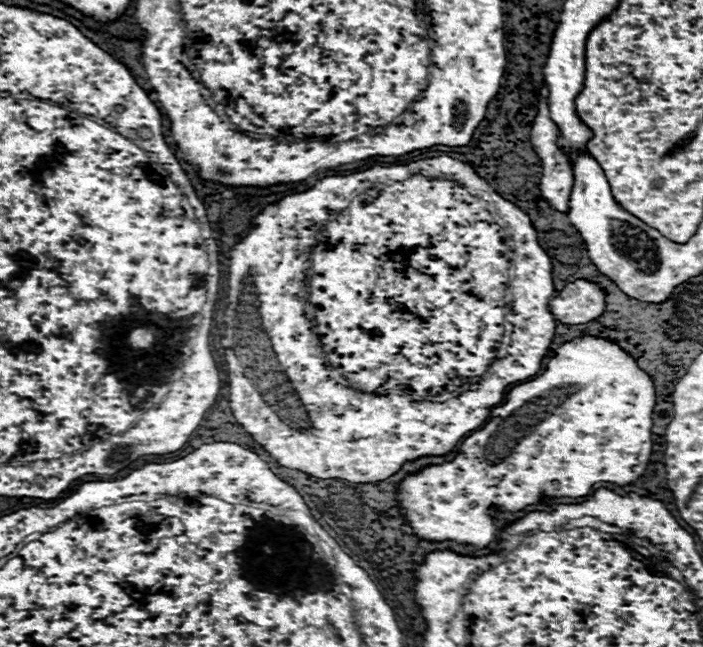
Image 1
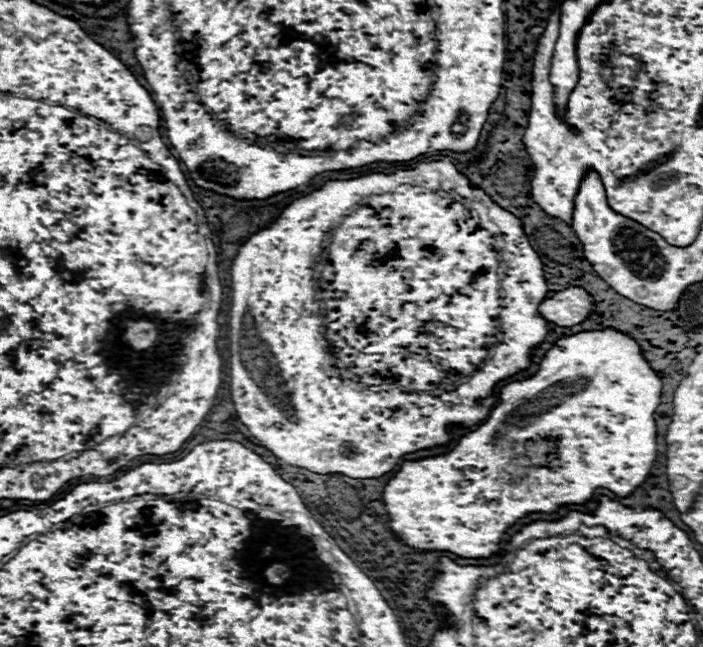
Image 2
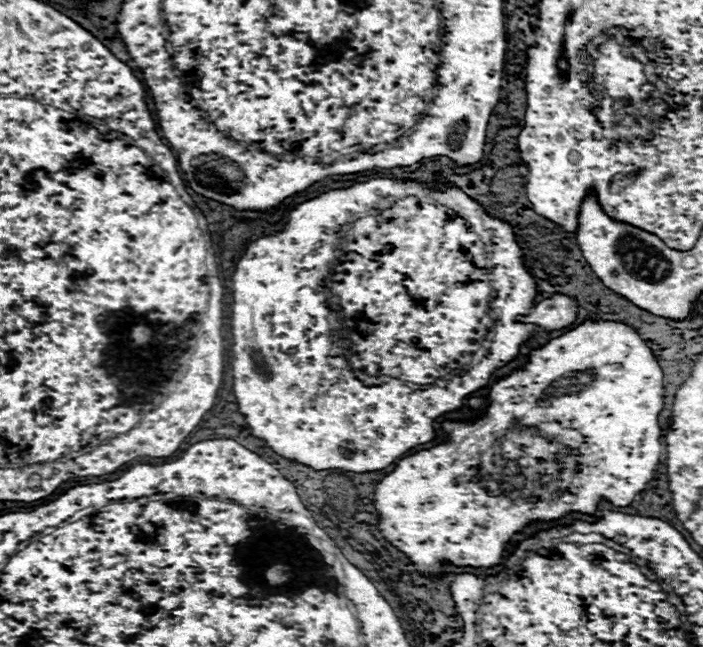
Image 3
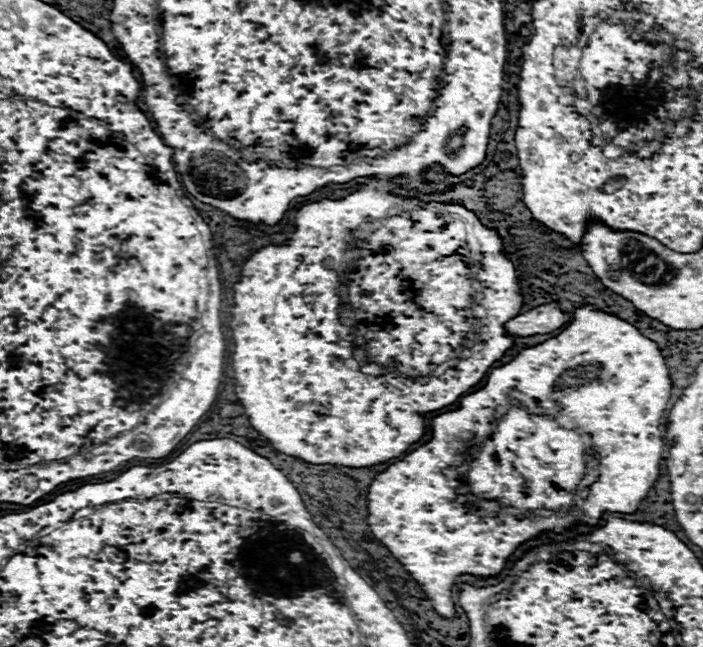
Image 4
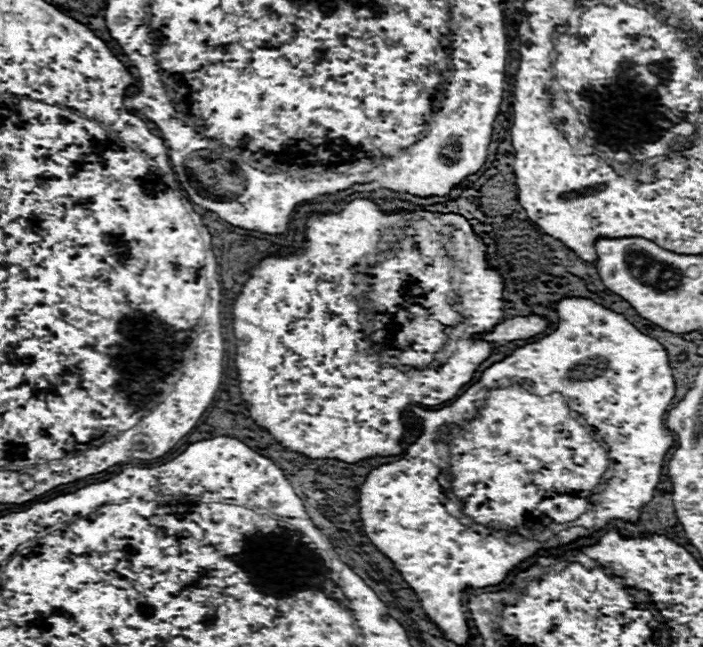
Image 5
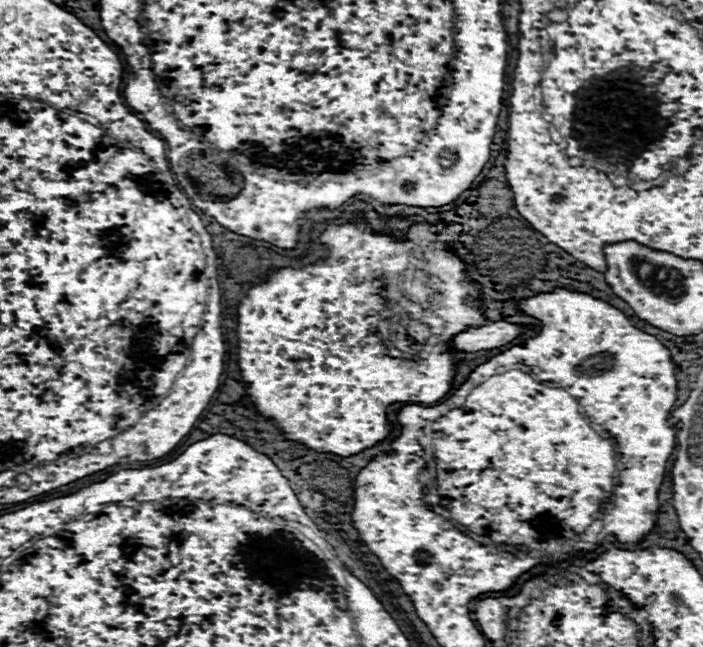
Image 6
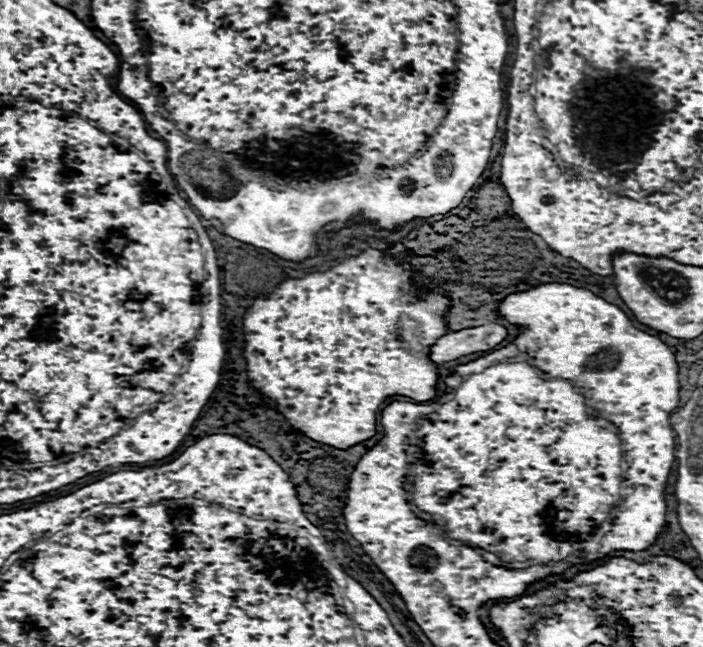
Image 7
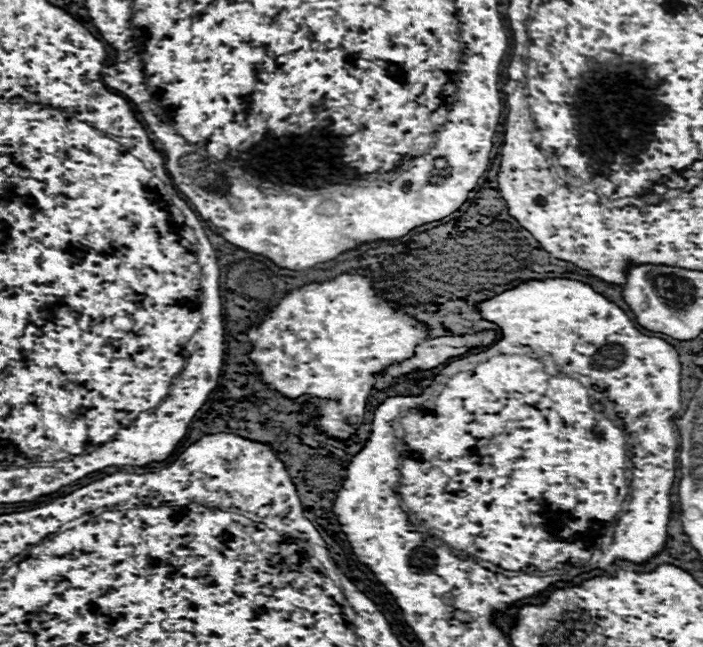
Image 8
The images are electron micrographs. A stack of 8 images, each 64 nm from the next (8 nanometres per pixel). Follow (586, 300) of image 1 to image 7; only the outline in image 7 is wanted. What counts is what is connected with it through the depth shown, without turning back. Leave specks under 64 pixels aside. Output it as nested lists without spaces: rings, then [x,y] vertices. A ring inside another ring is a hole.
[[[486,324],[478,328],[466,328],[460,332],[446,334],[438,338],[430,346],[430,360],[434,364],[444,364],[448,360],[456,360],[466,354],[474,352],[486,352],[492,350],[496,344],[500,344],[506,338],[506,328],[498,324]]]

